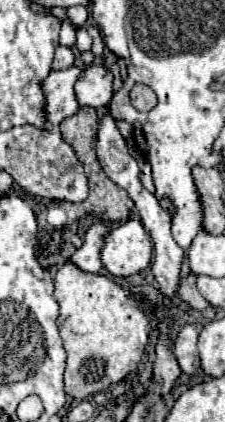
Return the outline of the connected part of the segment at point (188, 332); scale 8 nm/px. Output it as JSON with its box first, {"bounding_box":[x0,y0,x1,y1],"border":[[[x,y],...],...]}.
{"bounding_box":[173,325,199,375],"border":[[[185,325],[185,327],[177,333],[177,337],[175,337],[173,351],[175,351],[175,357],[177,357],[177,361],[179,361],[181,371],[187,373],[187,375],[197,373],[197,369],[199,369],[197,337],[199,337],[199,331],[197,331],[197,327],[193,327],[193,325]]]}

